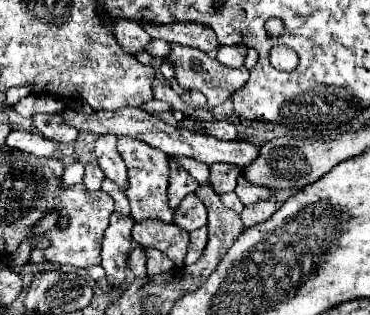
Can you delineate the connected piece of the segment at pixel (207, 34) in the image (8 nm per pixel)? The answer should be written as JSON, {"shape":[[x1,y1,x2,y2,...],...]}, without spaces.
{"shape":[[177,22,175,26,155,26,149,28,145,26,147,34,151,34,151,38,161,38,173,44,185,44,191,48,199,48,203,52,211,52,219,48,219,42,215,38,215,32,209,26,203,24,189,24,189,22]]}

